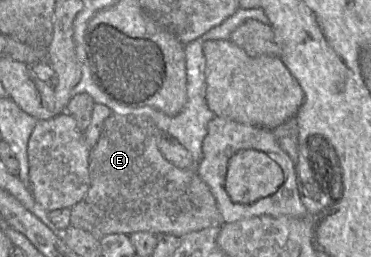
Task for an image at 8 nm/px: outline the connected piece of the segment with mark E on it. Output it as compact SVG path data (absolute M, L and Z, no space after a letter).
M112 112L106 118L100 137L89 154L90 186L83 199L71 208L71 226L88 231L100 240L108 234L130 235L141 231L182 237L224 224L213 194L197 172L179 168L162 155L156 142L157 131L160 130L147 116Z

